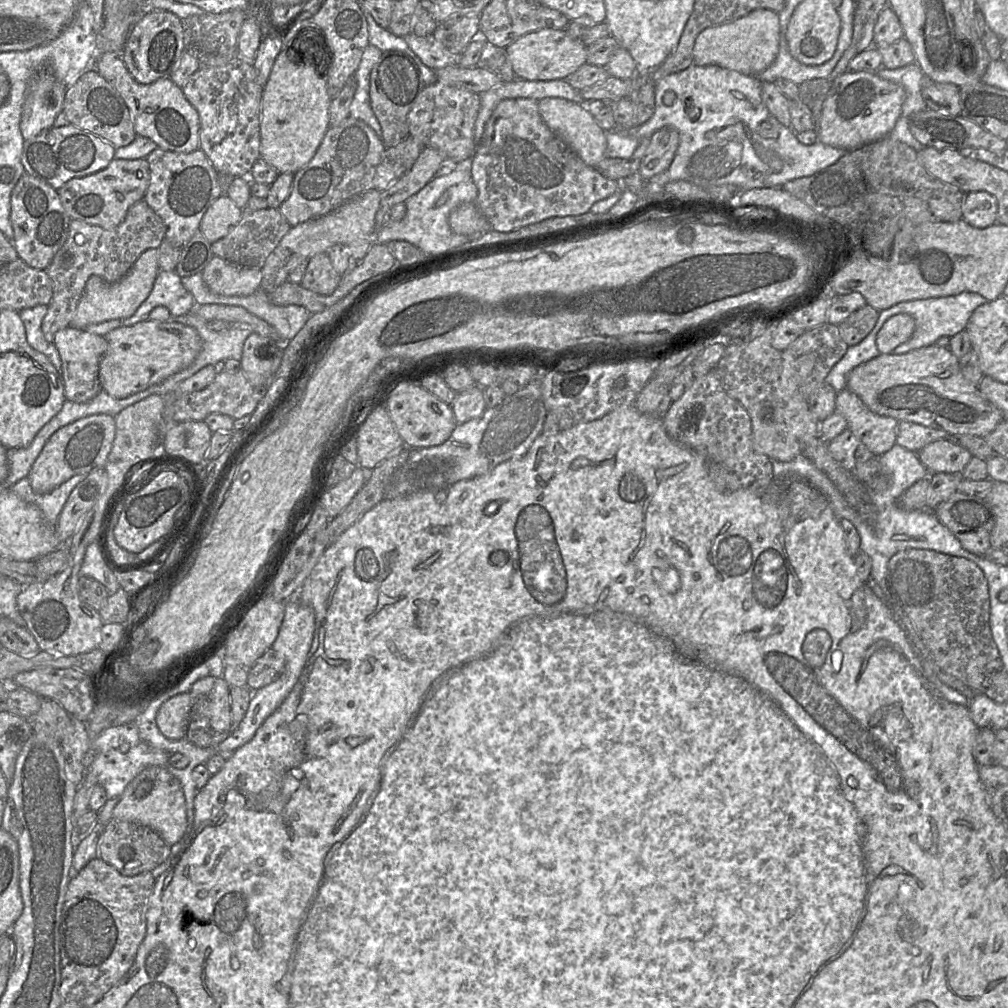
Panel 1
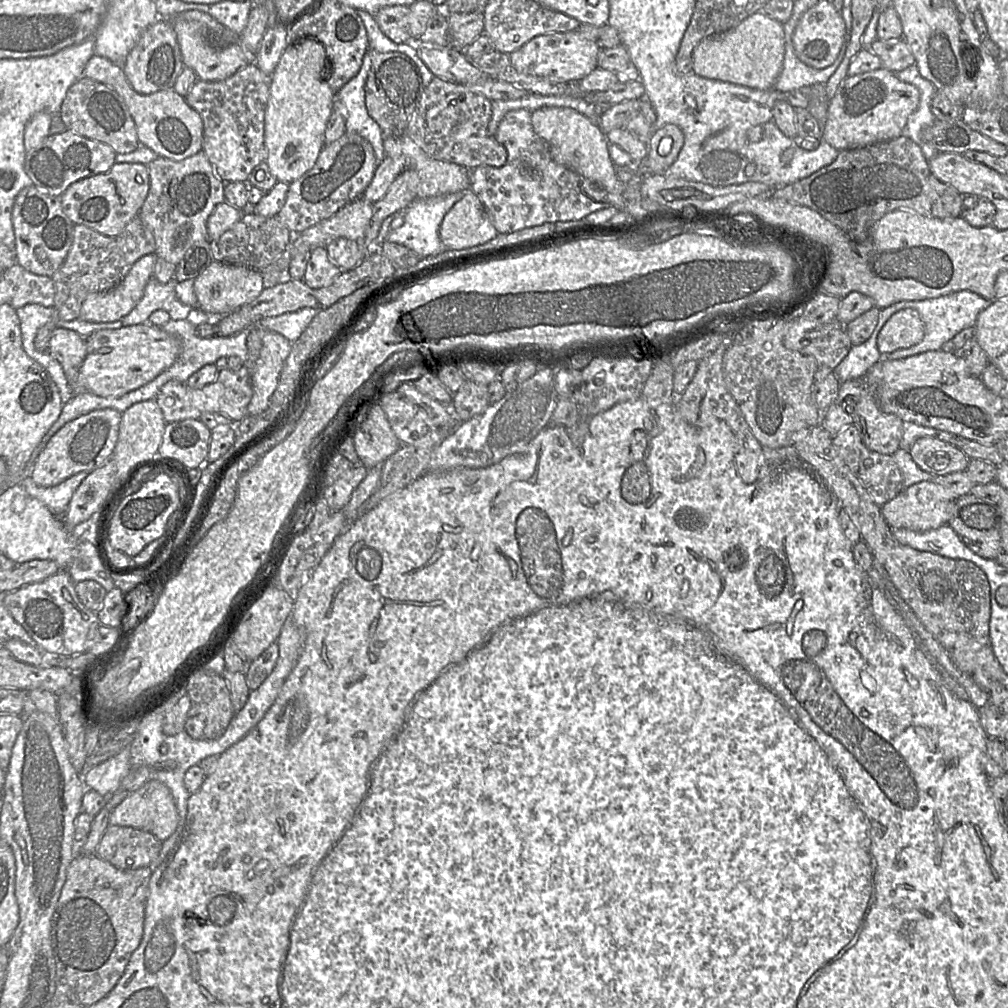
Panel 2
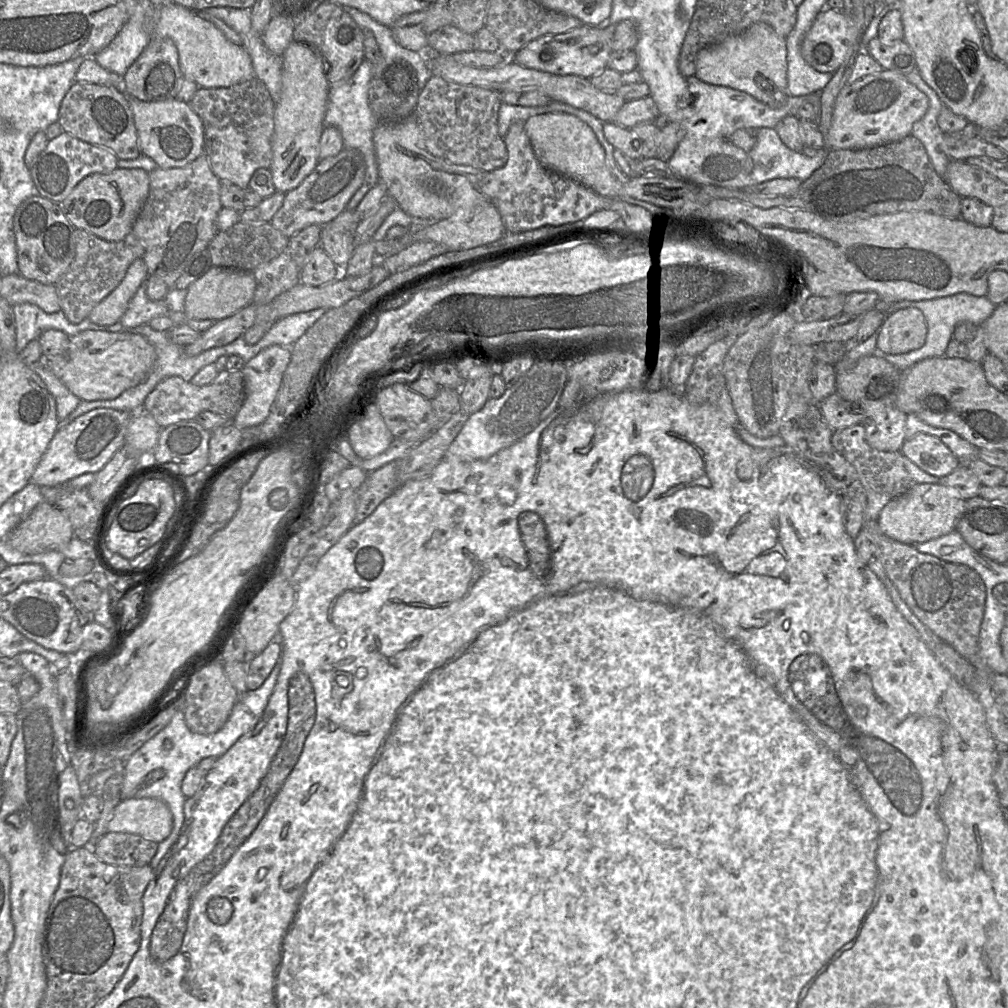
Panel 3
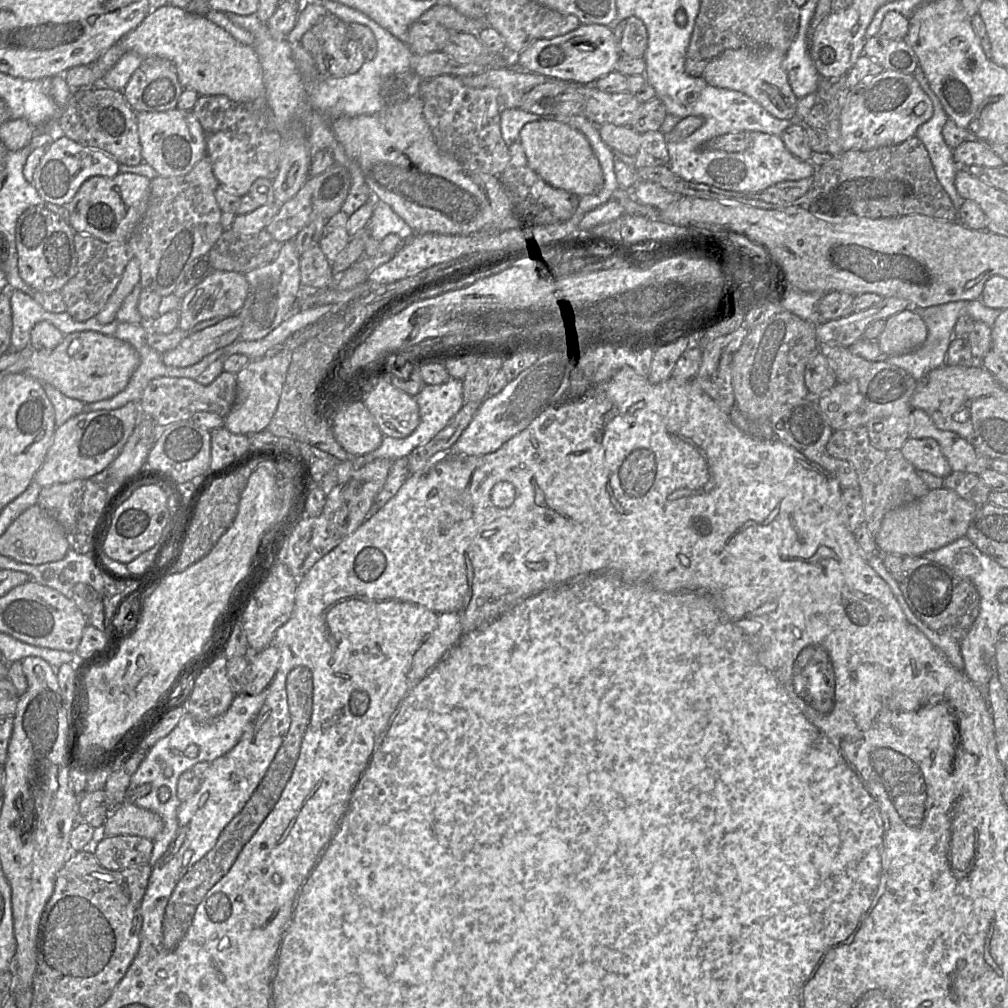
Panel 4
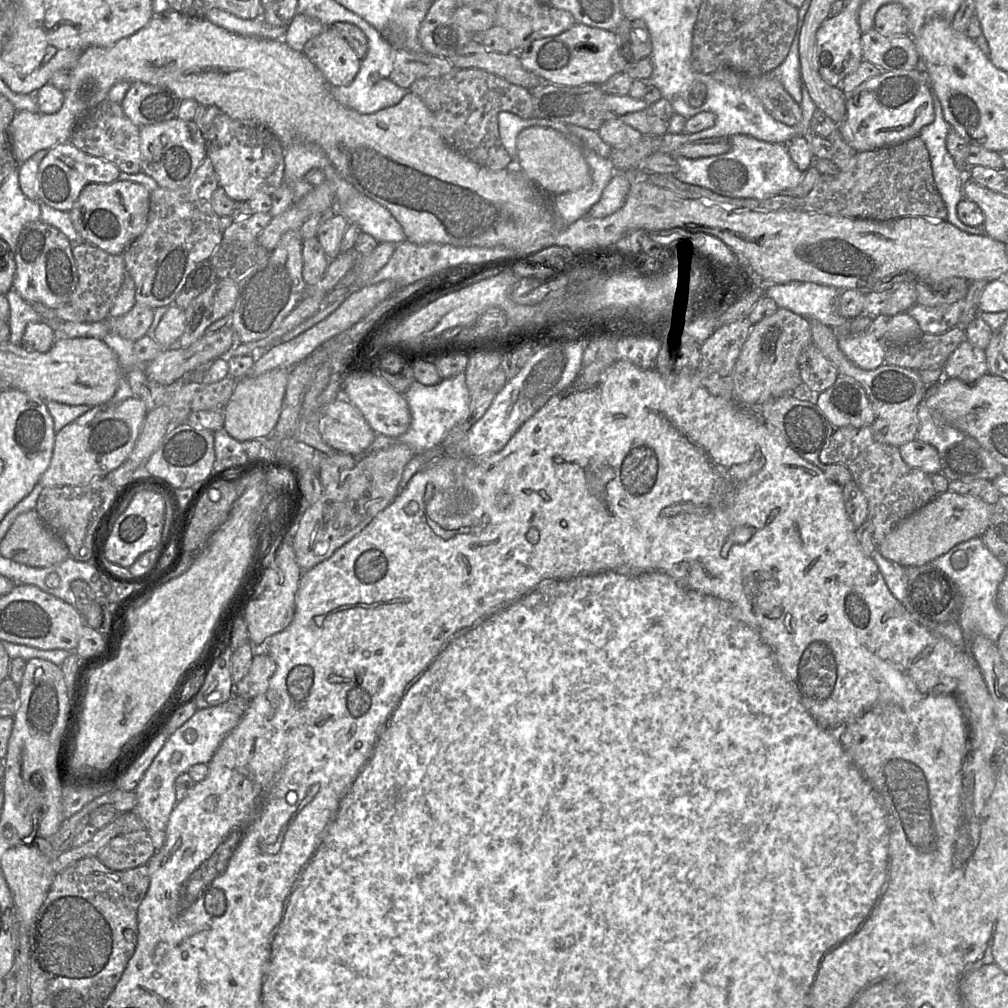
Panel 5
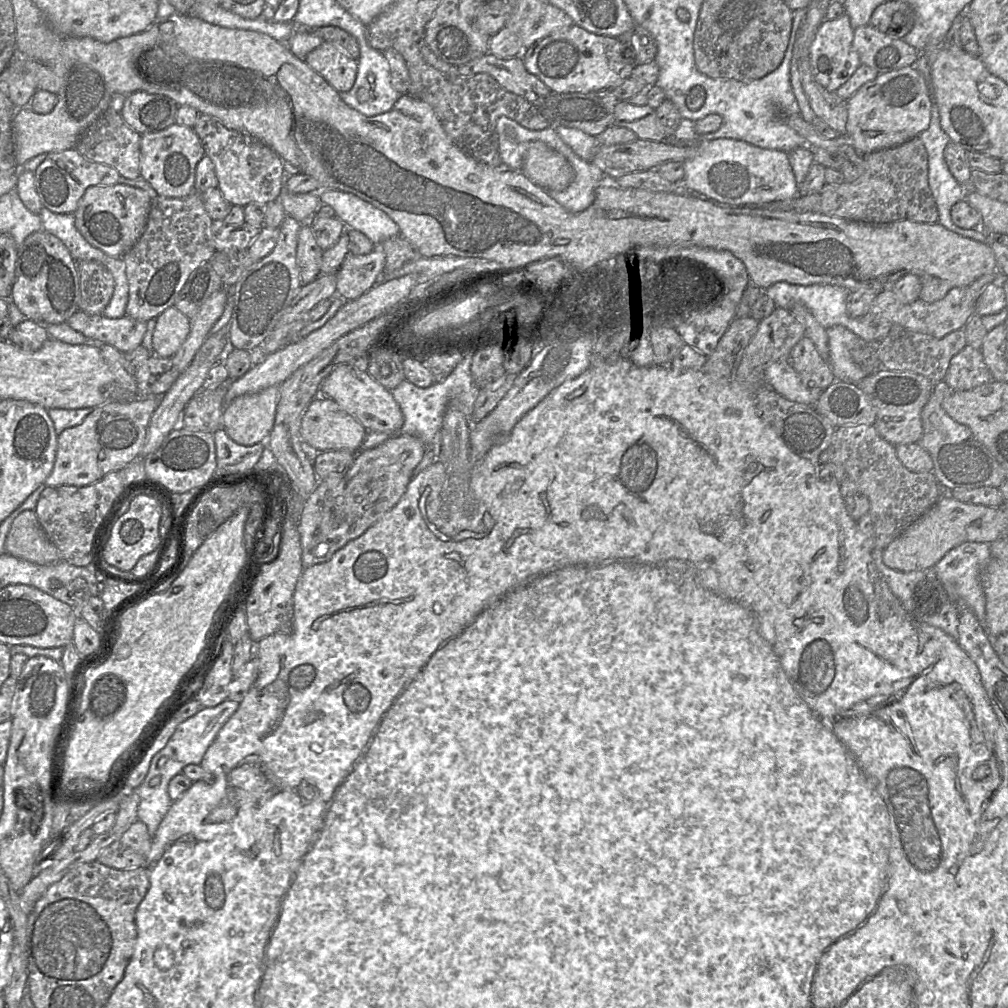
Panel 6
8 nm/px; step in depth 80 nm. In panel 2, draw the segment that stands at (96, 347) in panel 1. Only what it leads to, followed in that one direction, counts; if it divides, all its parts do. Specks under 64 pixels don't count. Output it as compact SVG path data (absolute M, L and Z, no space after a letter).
M56 328L52 332L49 340L48 353L61 364L74 395L86 392L83 387L79 386L78 380L79 368L86 356L86 338L73 330Z

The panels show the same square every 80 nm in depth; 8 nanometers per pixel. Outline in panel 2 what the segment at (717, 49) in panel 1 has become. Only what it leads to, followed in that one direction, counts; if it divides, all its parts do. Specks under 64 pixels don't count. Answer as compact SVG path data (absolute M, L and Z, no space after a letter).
M754 13L733 28L703 39L693 52L693 72L704 78L769 90L782 71L784 54L783 24L762 13Z

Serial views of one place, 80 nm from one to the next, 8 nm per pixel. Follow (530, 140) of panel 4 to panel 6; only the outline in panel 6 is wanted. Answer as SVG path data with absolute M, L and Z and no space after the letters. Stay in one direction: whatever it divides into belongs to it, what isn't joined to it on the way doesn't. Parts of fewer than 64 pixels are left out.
M541 141L529 144L524 154L521 172L547 191L564 190L575 177L575 172L568 160Z

